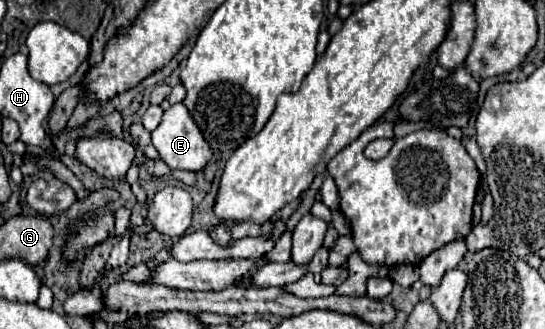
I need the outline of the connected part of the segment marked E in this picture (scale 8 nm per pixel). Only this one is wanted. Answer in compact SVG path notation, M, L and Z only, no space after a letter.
M173 104L173 106L163 114L161 124L151 132L151 140L153 140L153 146L157 148L161 160L163 160L165 164L169 164L171 168L177 168L177 170L199 172L199 170L203 170L203 168L209 164L209 160L213 158L211 146L207 146L207 140L203 138L199 126L195 126L189 110L187 110L183 104Z

